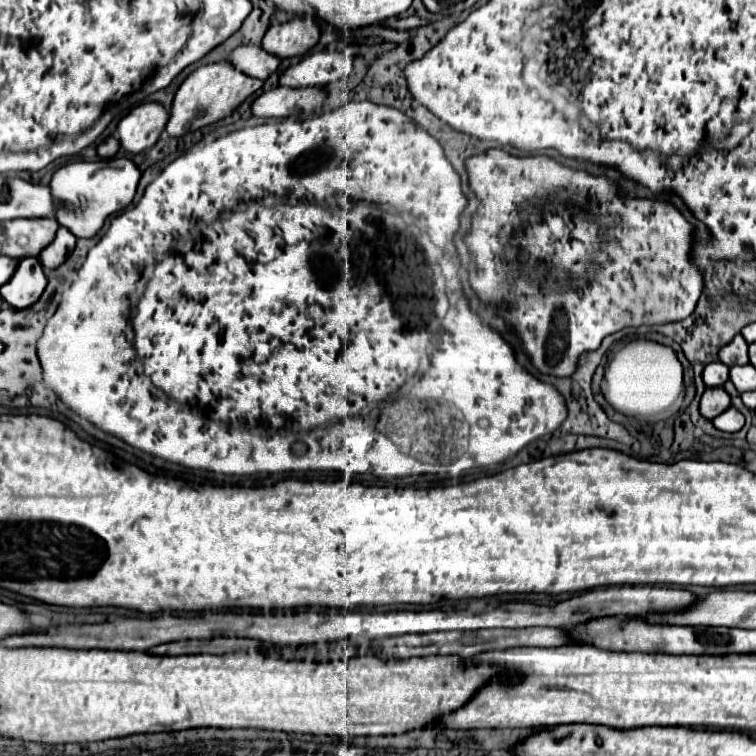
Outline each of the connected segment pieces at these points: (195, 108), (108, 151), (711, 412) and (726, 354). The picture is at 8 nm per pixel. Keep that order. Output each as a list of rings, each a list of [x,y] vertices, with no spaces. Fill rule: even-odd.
[[[230,60],[200,66],[178,88],[172,110],[170,110],[170,120],[166,124],[166,132],[170,136],[182,136],[182,134],[194,132],[206,124],[222,120],[228,114],[232,114],[238,108],[238,104],[242,104],[250,94],[254,94],[258,88],[262,88],[262,84],[264,84],[262,80],[256,80],[256,78],[240,72]]]
[[[110,136],[110,138],[104,140],[102,144],[98,144],[96,150],[98,150],[98,156],[100,156],[100,158],[112,158],[112,156],[116,156],[118,148],[120,148],[118,140],[116,140],[114,136]]]
[[[706,388],[700,400],[700,414],[708,420],[714,420],[718,414],[722,414],[726,408],[730,408],[730,396],[724,388]]]
[[[740,334],[720,350],[720,362],[724,362],[726,366],[748,364],[748,344]]]

